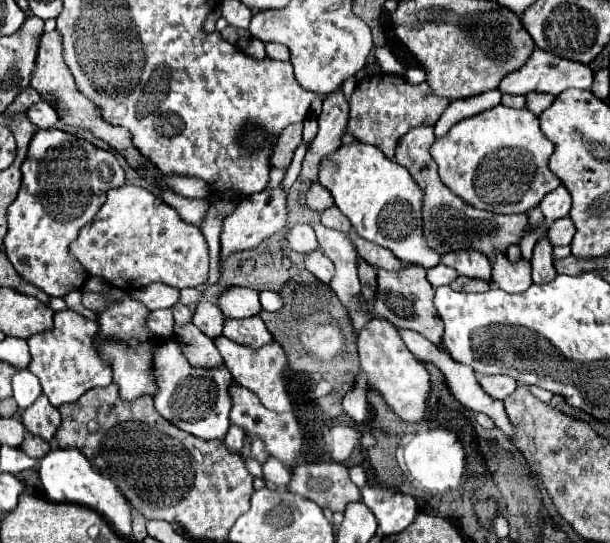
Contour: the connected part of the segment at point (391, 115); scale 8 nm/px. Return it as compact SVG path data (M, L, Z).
M384 73L366 75L356 85L350 97L350 119L348 119L348 133L354 135L362 143L370 143L384 151L388 159L394 159L396 145L408 129L418 125L434 125L442 111L448 107L450 101L442 101L434 97L426 83L410 85L400 75L398 77L384 77Z

